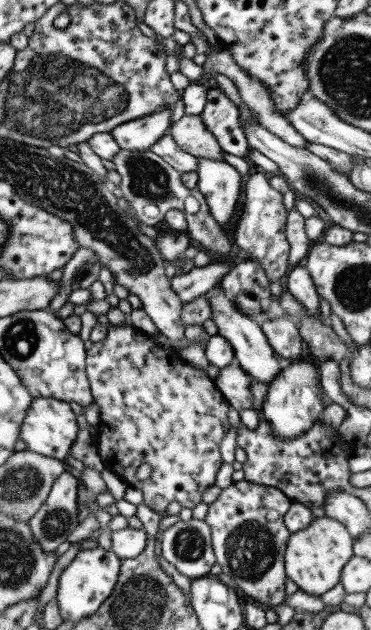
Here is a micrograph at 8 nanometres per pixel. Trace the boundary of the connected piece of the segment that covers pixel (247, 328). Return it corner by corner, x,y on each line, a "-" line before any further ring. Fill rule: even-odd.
216,285
215,288
218,291
217,295
207,298
207,301
211,305
211,316
209,318
213,320
217,327
216,334
223,337
227,344
231,345
231,350
235,360
238,362
238,366
252,379
252,382
259,382
259,384
269,386
269,382
279,374
281,366
279,366
273,355
273,349
267,344
267,339
262,333
259,320
241,314
231,304
231,300
223,294
223,288
219,285

